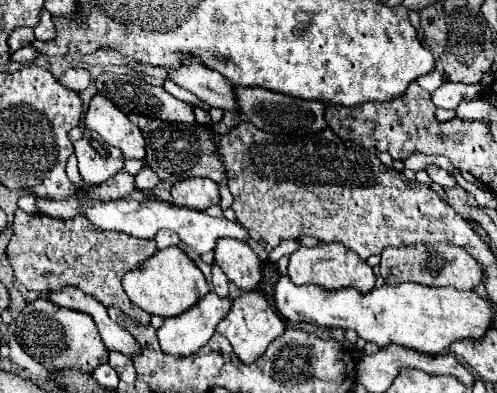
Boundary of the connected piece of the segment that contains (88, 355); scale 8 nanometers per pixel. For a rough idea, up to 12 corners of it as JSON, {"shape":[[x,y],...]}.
{"shape":[[36,299],[16,341],[46,369],[106,361],[90,315]]}

